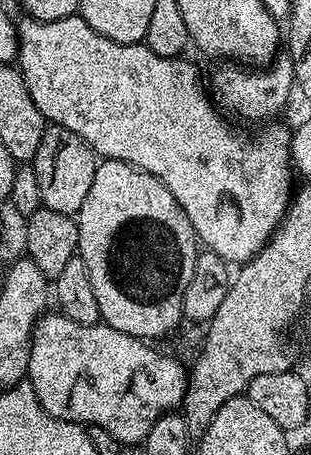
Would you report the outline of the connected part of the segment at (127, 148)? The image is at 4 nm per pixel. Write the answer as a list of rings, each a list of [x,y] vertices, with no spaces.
[[[30,16],[24,19],[17,26],[17,69],[44,119],[69,128],[69,132],[77,132],[100,159],[112,158],[136,166],[161,180],[173,192],[173,200],[181,204],[185,216],[189,216],[196,239],[228,264],[242,264],[256,258],[271,241],[291,205],[292,131],[283,124],[267,124],[260,134],[250,138],[239,130],[230,130],[228,119],[219,118],[220,111],[205,89],[204,79],[203,82],[199,79],[198,68],[186,62],[186,57],[162,58],[145,44],[117,44],[89,28],[81,16],[52,22],[37,22]]]

